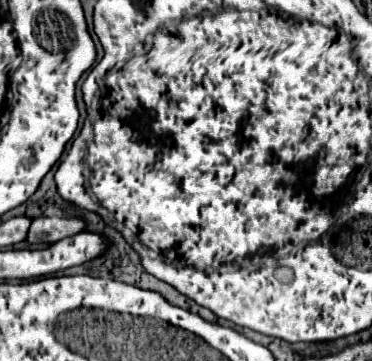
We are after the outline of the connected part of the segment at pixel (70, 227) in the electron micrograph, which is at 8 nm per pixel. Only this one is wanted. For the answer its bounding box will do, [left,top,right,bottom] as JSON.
[28,216,86,244]

